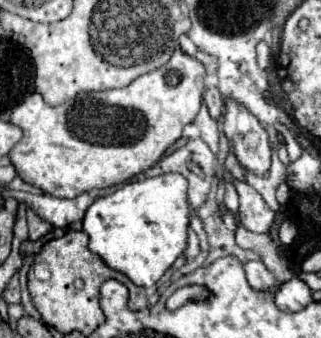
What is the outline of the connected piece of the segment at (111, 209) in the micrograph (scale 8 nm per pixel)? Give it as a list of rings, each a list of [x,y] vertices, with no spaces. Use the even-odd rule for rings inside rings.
[[[182,174],[128,182],[110,196],[98,198],[84,214],[82,232],[90,238],[90,250],[112,270],[126,274],[136,286],[154,286],[186,248],[190,206]]]

